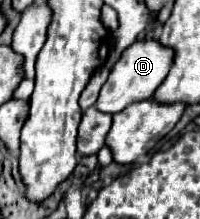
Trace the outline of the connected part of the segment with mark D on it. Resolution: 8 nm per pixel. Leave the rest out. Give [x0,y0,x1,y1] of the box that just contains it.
[96,42,170,114]

